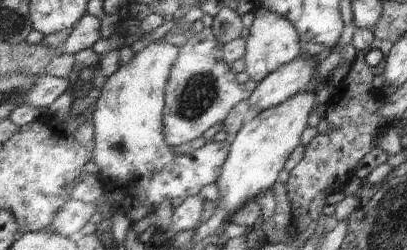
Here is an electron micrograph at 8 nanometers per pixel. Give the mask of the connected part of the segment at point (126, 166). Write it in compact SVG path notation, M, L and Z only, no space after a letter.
M162 39L159 41L150 42L149 44L143 44L140 46L140 51L136 53L134 61L128 65L122 65L116 70L112 76L108 77L104 82L102 89L99 94L97 94L97 105L94 111L93 121L95 124L95 155L92 162L98 167L97 179L101 183L102 195L94 202L96 204L96 213L102 215L102 219L111 221L111 217L118 213L124 215L130 224L136 223L138 221L144 221L147 217L153 215L154 211L158 208L158 204L162 203L164 199L183 199L194 197L199 195L200 191L206 187L206 185L212 185L212 183L217 184L220 175L222 175L223 166L227 163L228 157L230 155L230 142L228 140L224 142L208 142L203 145L202 148L192 151L190 154L180 153L177 154L172 151L173 146L168 143L166 133L164 133L164 123L163 123L163 113L166 107L165 105L165 92L167 91L168 81L171 79L172 67L175 67L176 61L179 59L180 52L180 41L170 41L166 43Z

